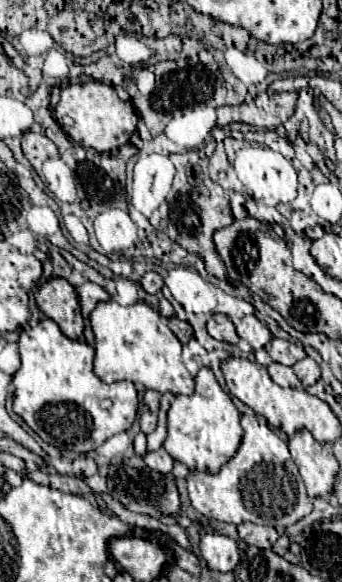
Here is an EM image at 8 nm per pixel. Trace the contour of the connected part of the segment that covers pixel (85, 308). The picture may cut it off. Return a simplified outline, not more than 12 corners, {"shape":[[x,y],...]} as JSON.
{"shape":[[84,282],[76,286],[82,316],[88,318],[98,302],[110,300],[108,292]]}

